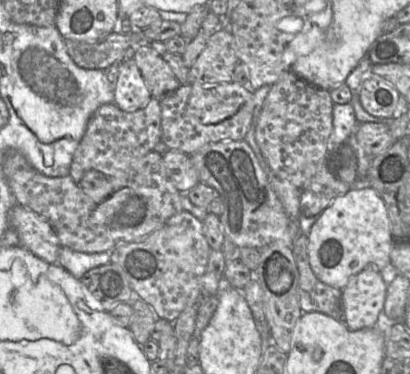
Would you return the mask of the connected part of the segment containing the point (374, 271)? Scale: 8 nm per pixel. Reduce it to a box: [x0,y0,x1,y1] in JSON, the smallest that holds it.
[342,266,388,331]

